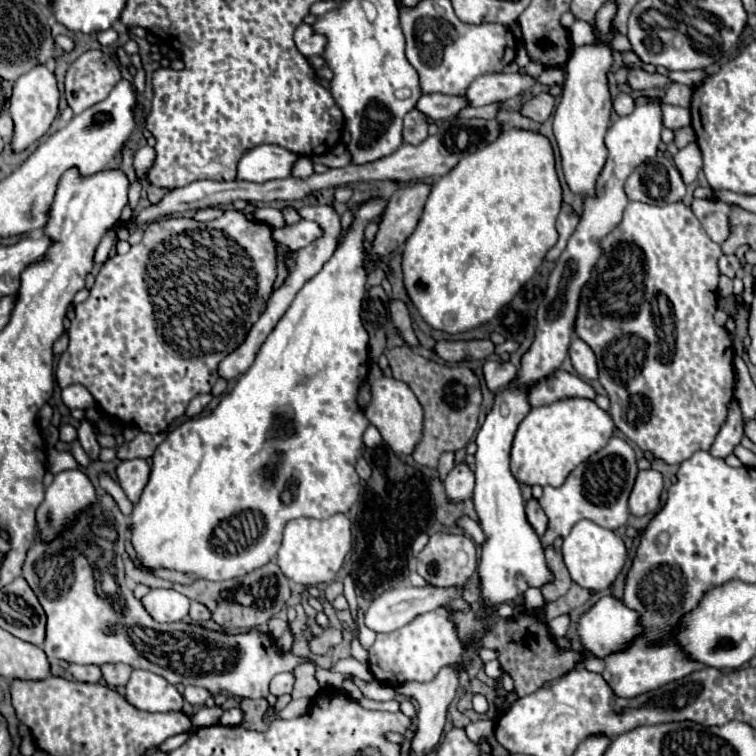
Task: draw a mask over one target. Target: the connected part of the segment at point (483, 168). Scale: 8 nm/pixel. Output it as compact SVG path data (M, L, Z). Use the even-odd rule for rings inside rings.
M505 129L497 141L489 143L483 149L477 149L473 155L465 155L455 169L451 169L447 175L439 177L433 183L433 189L429 193L429 199L425 203L423 209L423 217L417 225L417 229L413 231L413 235L405 241L403 247L403 257L401 257L401 269L403 269L403 285L405 291L411 299L411 303L415 305L417 313L423 317L423 321L437 331L445 331L449 335L457 335L463 331L471 331L479 325L485 325L487 321L491 321L497 311L507 305L517 291L535 275L537 267L541 265L541 261L545 259L545 253L557 243L557 231L555 231L555 219L557 213L561 209L561 183L557 179L557 171L555 171L555 157L553 157L553 147L549 143L547 137L543 137L541 133L533 133L533 131L523 131L523 129Z

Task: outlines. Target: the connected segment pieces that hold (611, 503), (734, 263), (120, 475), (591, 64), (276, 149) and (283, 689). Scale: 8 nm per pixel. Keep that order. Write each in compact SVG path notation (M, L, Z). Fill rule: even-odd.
M611 437L601 451L593 453L587 461L577 465L561 487L545 485L543 495L539 499L549 519L547 533L541 537L543 547L549 547L555 541L555 537L567 537L571 527L581 519L589 519L611 531L617 531L619 527L623 527L629 517L627 499L635 485L637 473L639 473L637 455L631 449L631 445L621 437Z
M723 255L723 257L719 259L719 269L721 269L723 275L735 277L735 273L737 273L737 269L739 269L737 257L735 257L735 255Z
M131 459L131 461L123 461L117 467L117 481L121 483L127 499L131 503L137 503L147 481L149 481L149 465L145 459Z
M609 1L599 13L597 13L597 37L599 43L577 47L567 65L567 79L563 85L563 97L561 103L555 111L553 117L553 133L557 139L557 147L561 153L561 167L565 181L569 189L579 195L581 199L595 197L595 181L605 165L607 159L607 147L603 143L603 137L609 127L609 117L611 117L611 95L607 87L607 73L613 63L611 57L611 47L607 45L609 39L613 37L611 33L611 19L615 15L615 3Z
M257 145L239 159L237 179L251 183L285 179L291 175L291 167L295 161L297 155L279 145Z
M279 673L277 677L271 679L271 693L273 695L285 695L293 691L293 683L295 683L295 675L293 673Z

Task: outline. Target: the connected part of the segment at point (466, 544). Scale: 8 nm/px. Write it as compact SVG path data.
M435 533L417 553L417 573L435 587L463 587L477 569L477 545L465 535Z

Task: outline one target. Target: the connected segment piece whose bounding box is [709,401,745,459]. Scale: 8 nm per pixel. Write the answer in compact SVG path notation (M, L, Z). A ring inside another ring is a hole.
M733 401L733 405L729 407L729 417L725 421L725 425L721 427L713 447L711 447L711 455L713 457L719 457L719 459L725 459L727 455L733 453L733 449L741 443L743 439L743 421L741 421L741 409L737 405L737 401Z

